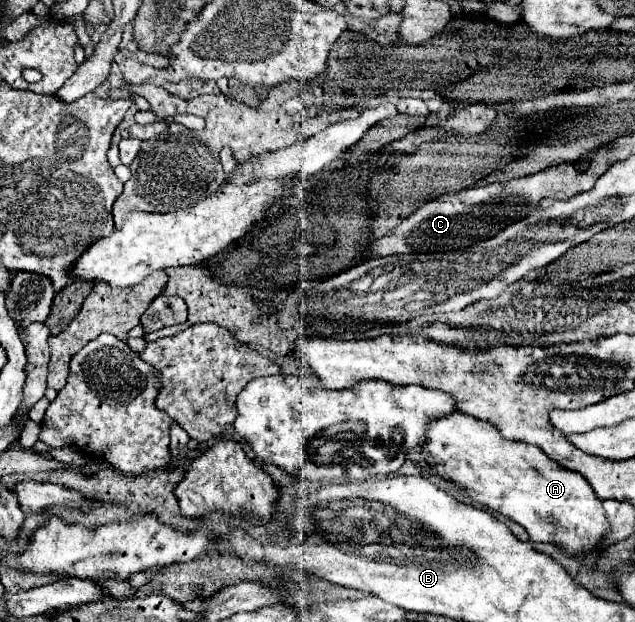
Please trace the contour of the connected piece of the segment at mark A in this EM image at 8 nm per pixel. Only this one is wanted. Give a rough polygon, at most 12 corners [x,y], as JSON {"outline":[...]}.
{"outline":[[459,411],[423,459],[589,571],[609,529],[579,473]]}

